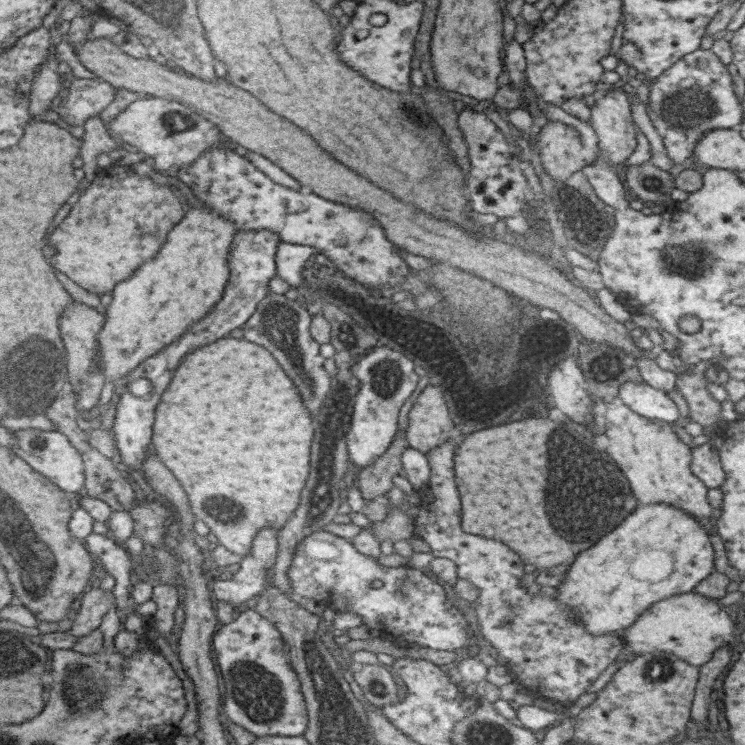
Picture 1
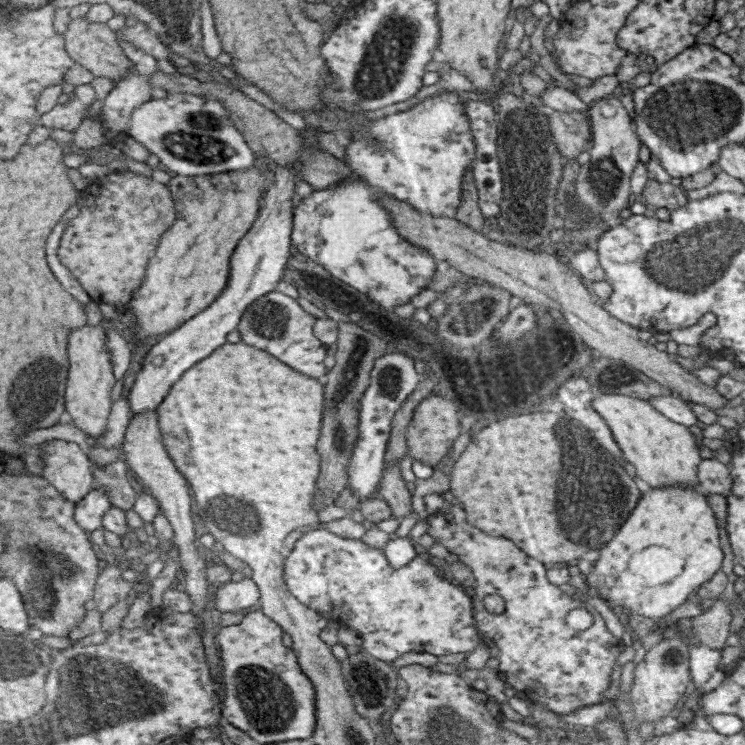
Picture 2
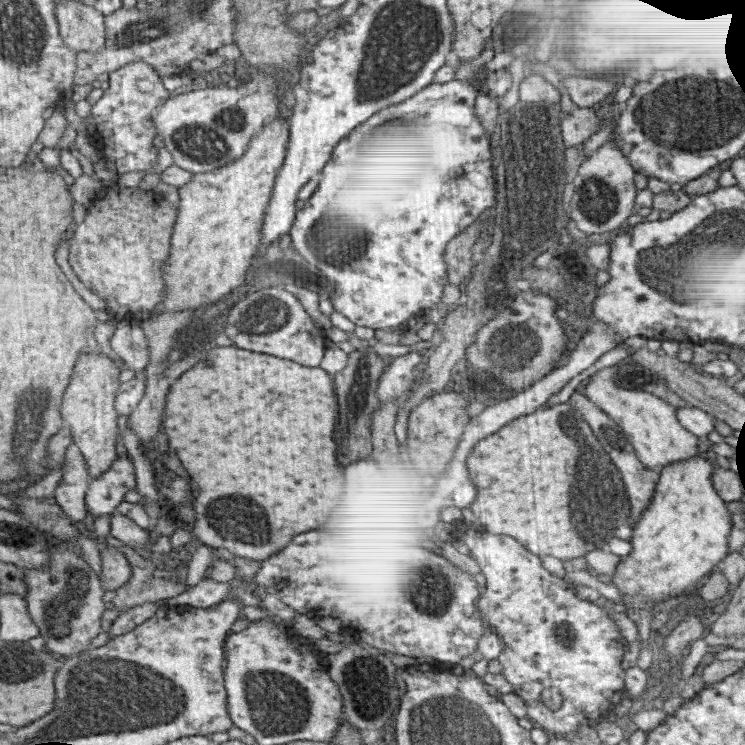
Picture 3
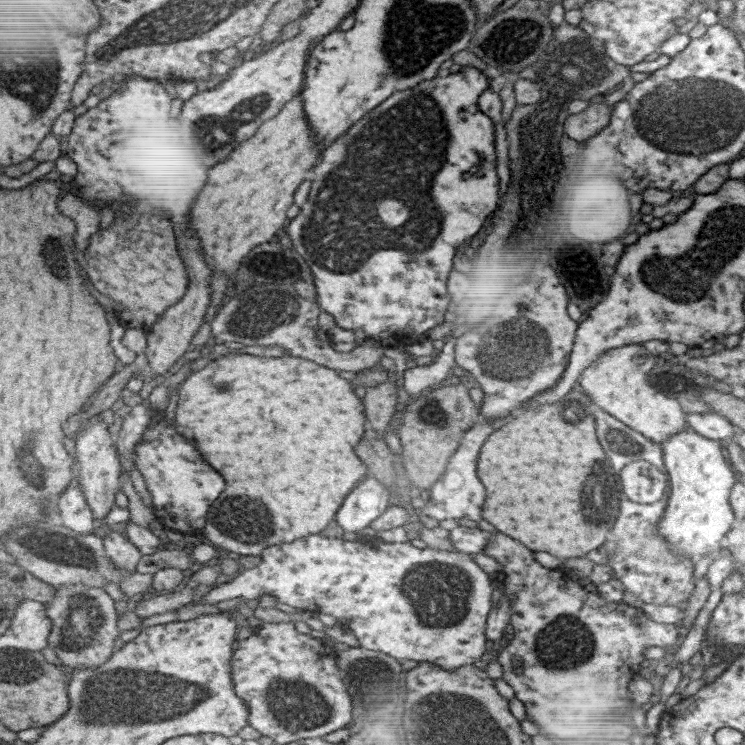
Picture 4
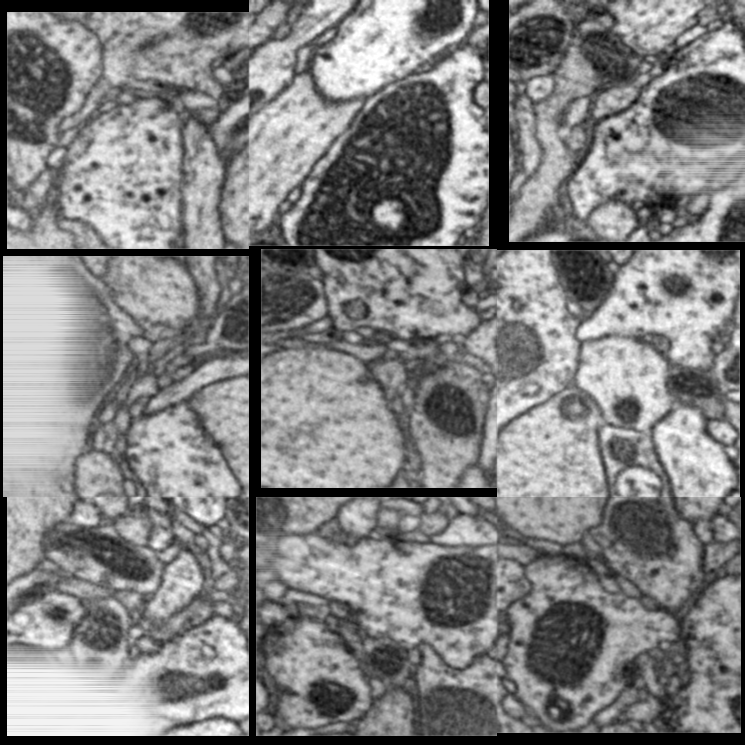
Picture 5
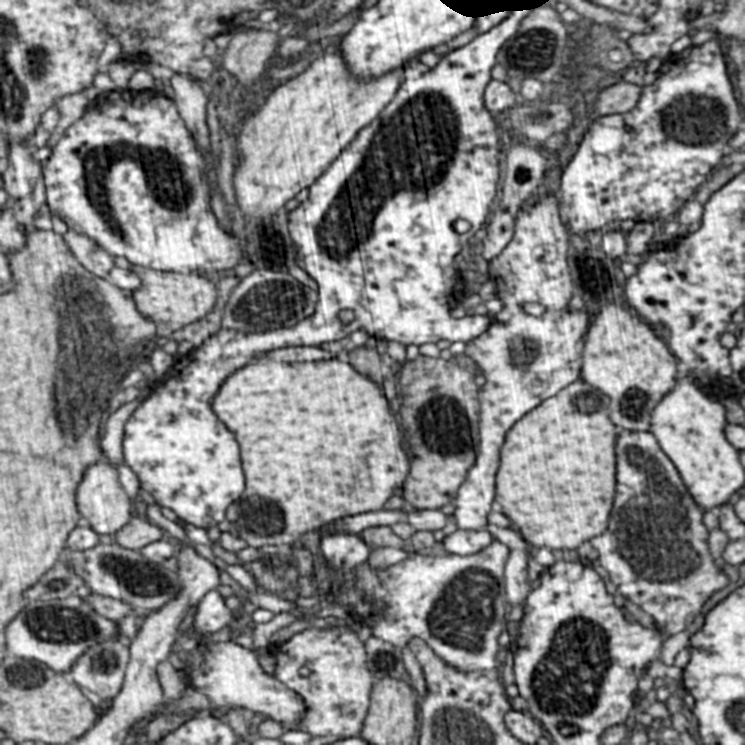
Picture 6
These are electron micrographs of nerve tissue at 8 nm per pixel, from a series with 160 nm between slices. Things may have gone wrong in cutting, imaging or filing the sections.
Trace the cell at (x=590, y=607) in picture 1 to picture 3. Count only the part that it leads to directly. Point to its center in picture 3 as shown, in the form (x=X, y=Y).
(x=685, y=532)

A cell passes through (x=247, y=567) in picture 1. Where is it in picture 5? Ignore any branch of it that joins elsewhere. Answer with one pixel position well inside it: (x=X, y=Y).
(x=177, y=685)

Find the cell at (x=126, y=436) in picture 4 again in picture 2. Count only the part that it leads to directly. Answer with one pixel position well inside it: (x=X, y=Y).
(x=89, y=513)

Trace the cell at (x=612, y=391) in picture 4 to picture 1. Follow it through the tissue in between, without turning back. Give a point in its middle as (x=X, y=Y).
(x=657, y=466)

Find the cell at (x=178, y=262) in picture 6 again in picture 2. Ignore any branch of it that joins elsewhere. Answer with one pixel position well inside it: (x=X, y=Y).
(x=135, y=88)

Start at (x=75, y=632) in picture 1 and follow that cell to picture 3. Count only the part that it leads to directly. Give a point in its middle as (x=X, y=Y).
(x=115, y=569)

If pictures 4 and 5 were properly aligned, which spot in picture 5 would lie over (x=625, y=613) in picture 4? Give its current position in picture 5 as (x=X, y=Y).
(x=620, y=601)

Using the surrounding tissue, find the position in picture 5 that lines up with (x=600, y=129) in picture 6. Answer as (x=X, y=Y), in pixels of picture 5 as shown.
(x=612, y=122)

